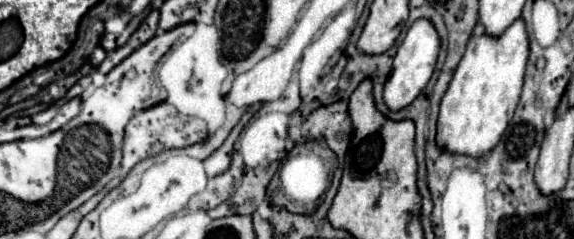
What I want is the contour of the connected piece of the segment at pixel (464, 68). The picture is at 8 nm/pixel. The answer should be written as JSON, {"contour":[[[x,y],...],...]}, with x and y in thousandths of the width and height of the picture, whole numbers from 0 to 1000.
{"contour":[[[901,79],[869,163],[855,163],[852,146],[821,155],[814,213],[793,289],[789,339],[768,414],[758,573],[765,623],[824,665],[838,665],[862,623],[904,431],[918,230],[922,172],[908,79]]]}

